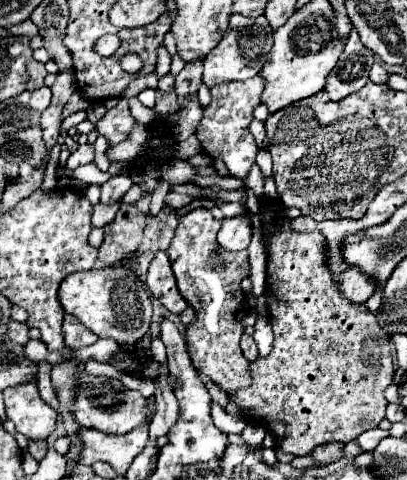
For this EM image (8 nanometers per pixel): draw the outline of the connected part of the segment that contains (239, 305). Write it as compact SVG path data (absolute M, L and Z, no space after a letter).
M194 208L178 218L174 240L168 248L172 270L178 282L180 294L196 310L196 318L188 324L186 340L192 364L198 372L204 372L226 392L244 388L250 384L248 360L240 350L240 336L244 332L242 318L248 314L246 294L240 288L240 280L250 274L248 252L226 252L216 242L220 222L208 208Z

